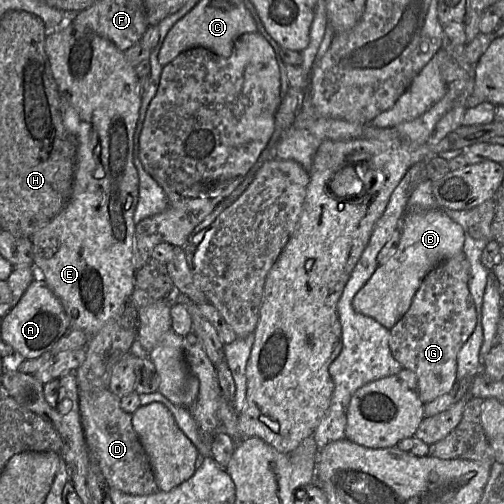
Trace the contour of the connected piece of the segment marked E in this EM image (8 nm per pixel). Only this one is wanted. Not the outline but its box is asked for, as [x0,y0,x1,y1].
[30,18,141,339]

